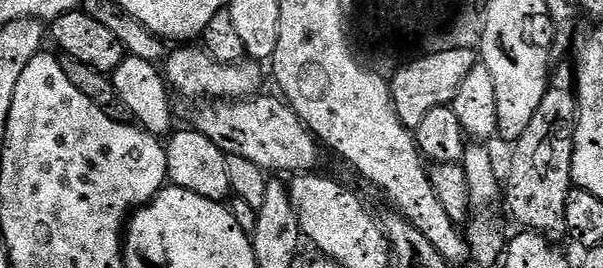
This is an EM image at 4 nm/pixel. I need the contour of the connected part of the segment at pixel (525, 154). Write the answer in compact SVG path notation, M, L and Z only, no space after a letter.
M572 65L561 66L558 70L556 67L552 71L549 87L543 92L543 100L539 100L539 108L535 108L535 116L531 116L531 124L527 124L523 136L519 136L511 146L513 155L509 158L509 179L503 182L503 202L511 218L513 213L514 220L521 225L518 227L550 240L566 237L565 208L573 186L573 141L576 131L577 76Z

